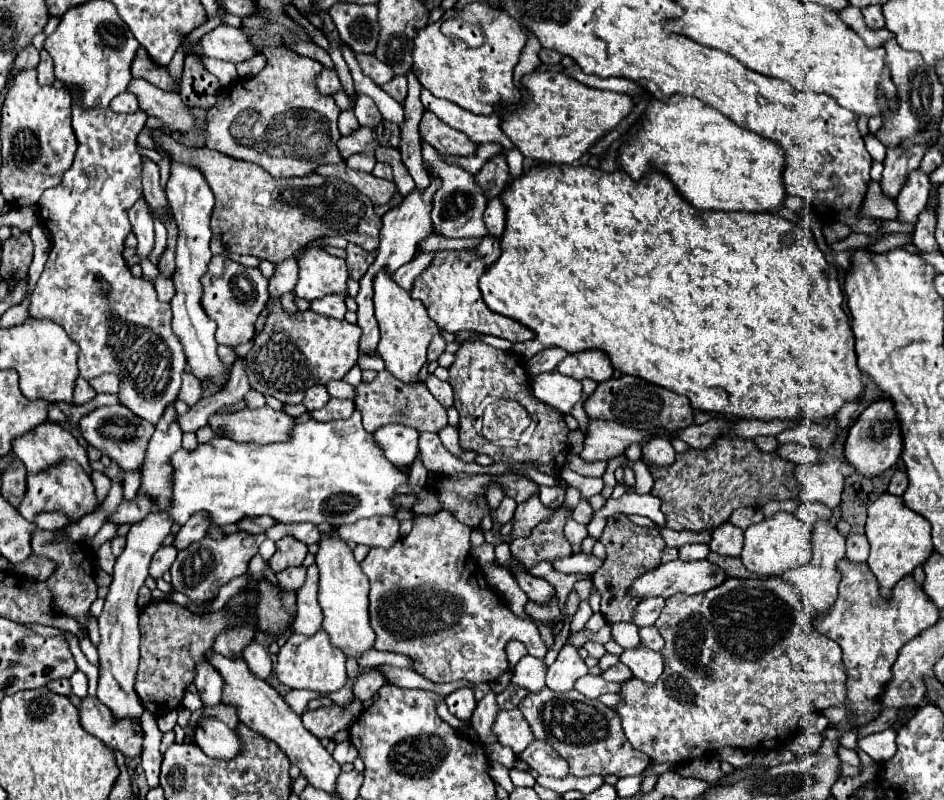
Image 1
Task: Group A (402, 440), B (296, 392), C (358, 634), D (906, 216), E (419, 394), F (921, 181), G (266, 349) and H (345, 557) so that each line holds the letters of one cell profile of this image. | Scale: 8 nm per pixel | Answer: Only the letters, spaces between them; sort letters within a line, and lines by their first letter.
A
B G
C H
D F
E

